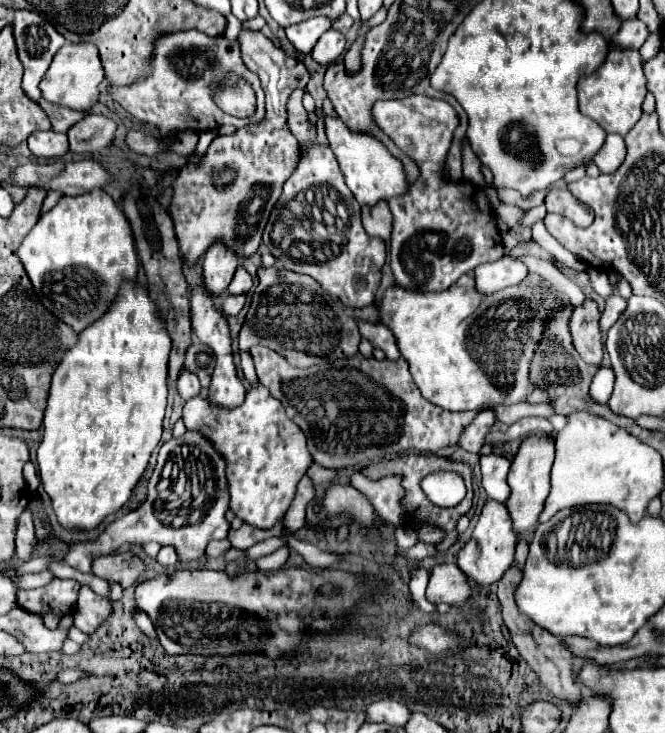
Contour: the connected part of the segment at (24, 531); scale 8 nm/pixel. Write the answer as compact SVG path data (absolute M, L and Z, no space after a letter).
M23 512L17 522L17 534L15 534L15 554L19 560L27 562L33 556L35 546L39 546L37 534L35 534L35 524L31 512Z

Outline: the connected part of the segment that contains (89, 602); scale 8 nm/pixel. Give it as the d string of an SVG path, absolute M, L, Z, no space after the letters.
M81 586L77 600L77 614L74 616L74 625L85 632L93 634L111 612L111 602L97 596L89 586Z

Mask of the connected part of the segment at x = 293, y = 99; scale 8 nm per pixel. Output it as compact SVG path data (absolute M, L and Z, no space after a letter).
M303 88L295 90L289 96L289 102L287 102L287 124L289 124L289 130L291 130L291 134L301 144L305 144L307 140L313 140L315 138L315 130L311 130L309 124L307 124L307 110L301 104L303 92L305 92Z

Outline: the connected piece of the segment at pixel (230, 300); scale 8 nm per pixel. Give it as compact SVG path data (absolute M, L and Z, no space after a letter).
M227 295L223 298L223 302L221 302L221 308L223 308L223 312L227 312L227 314L237 314L241 308L243 308L243 304L245 304L246 298L244 295Z

